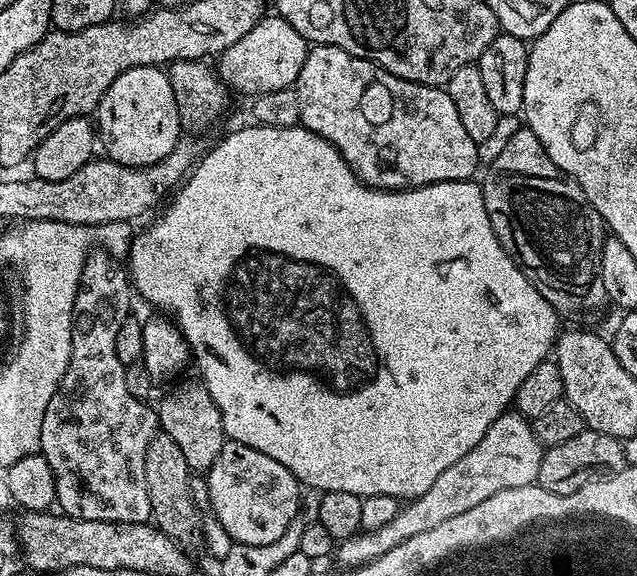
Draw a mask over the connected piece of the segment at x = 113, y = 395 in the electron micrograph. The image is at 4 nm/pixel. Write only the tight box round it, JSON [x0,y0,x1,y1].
[39,251,159,524]

